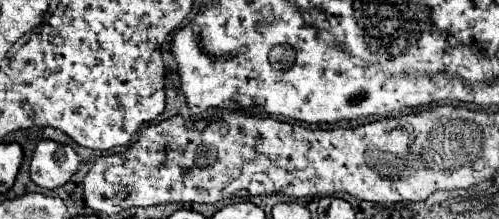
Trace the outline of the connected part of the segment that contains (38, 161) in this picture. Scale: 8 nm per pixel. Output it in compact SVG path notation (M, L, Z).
M41 140L31 160L31 180L41 188L65 186L81 164L79 154L69 144Z

